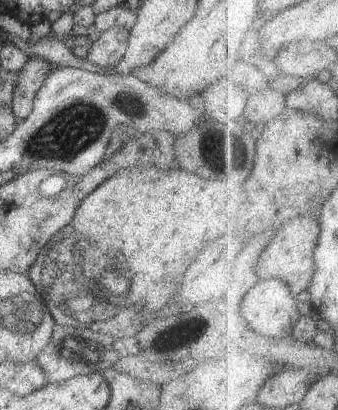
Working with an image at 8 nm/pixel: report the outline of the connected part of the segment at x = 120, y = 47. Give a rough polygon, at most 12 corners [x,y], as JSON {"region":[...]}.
{"region":[[113,25],[89,46],[86,60],[110,69],[124,56],[129,29]]}

